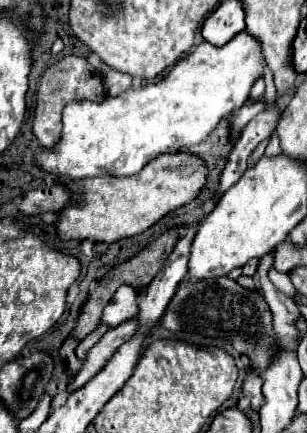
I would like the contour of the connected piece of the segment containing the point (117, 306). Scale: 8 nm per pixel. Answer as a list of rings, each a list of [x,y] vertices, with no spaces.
[[[121,285],[113,299],[107,303],[101,321],[107,323],[109,327],[117,327],[123,321],[129,321],[137,317],[139,307],[137,307],[137,291],[131,285]]]

